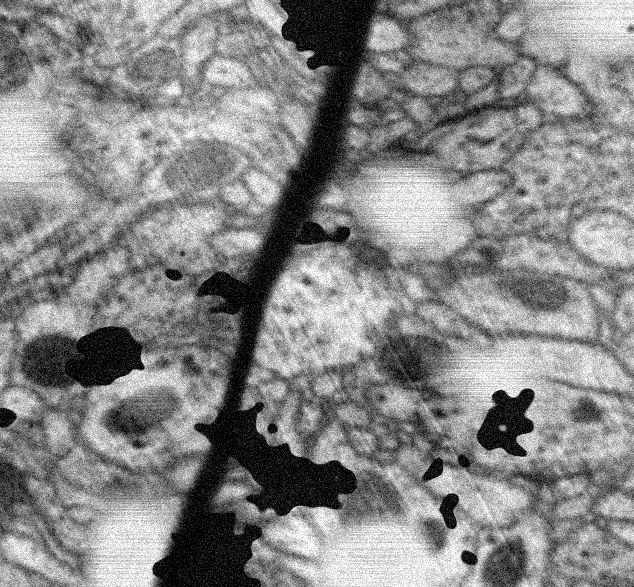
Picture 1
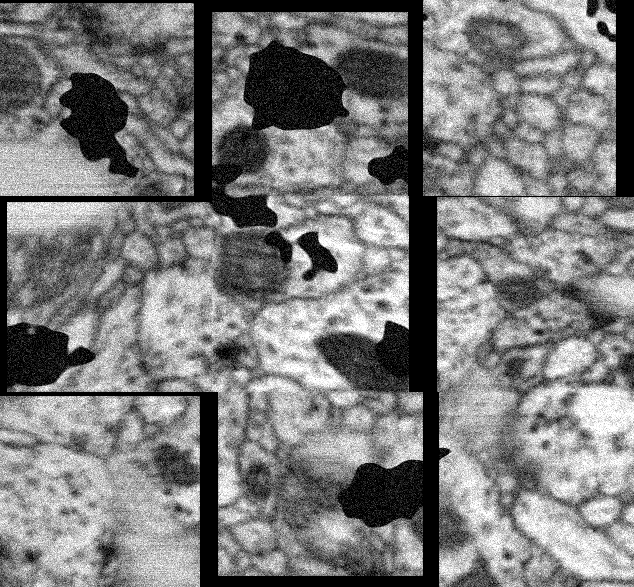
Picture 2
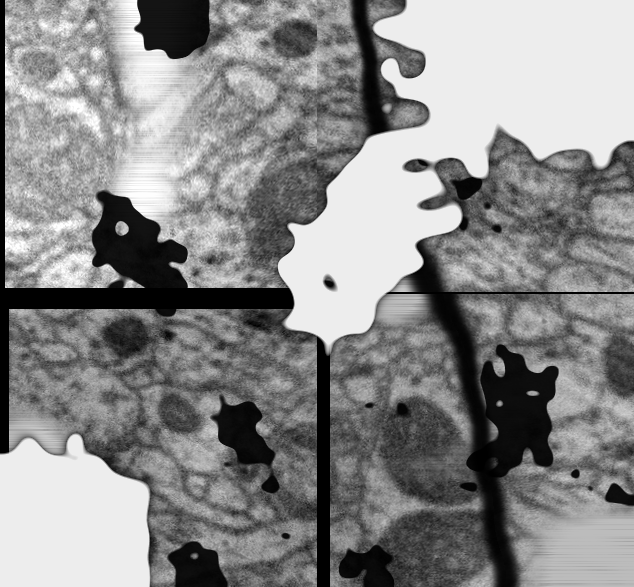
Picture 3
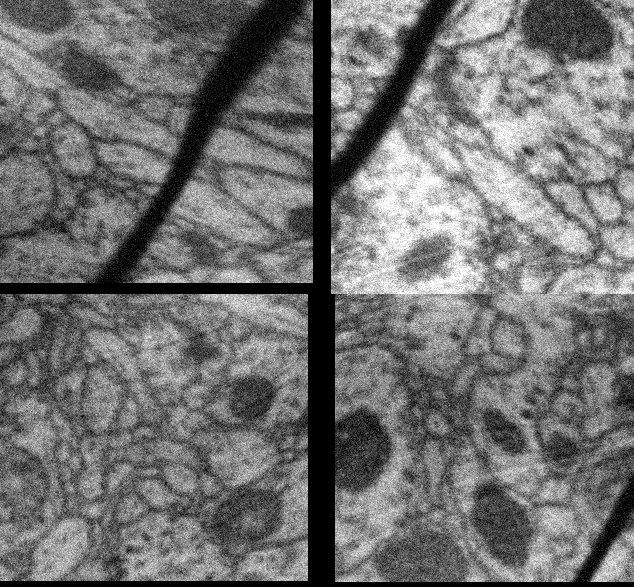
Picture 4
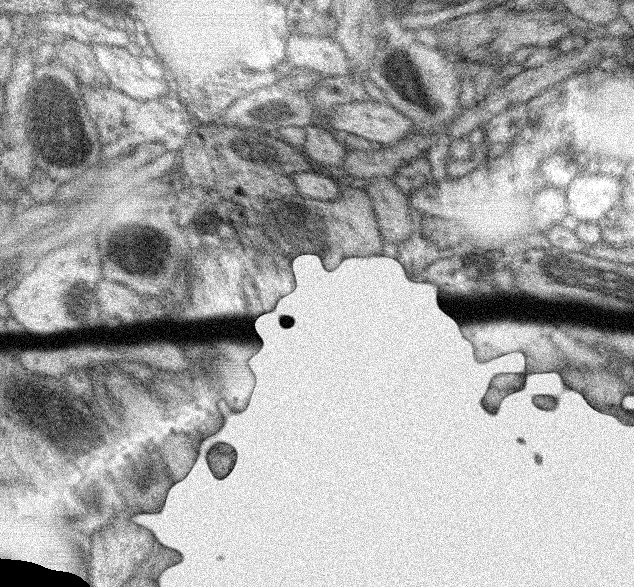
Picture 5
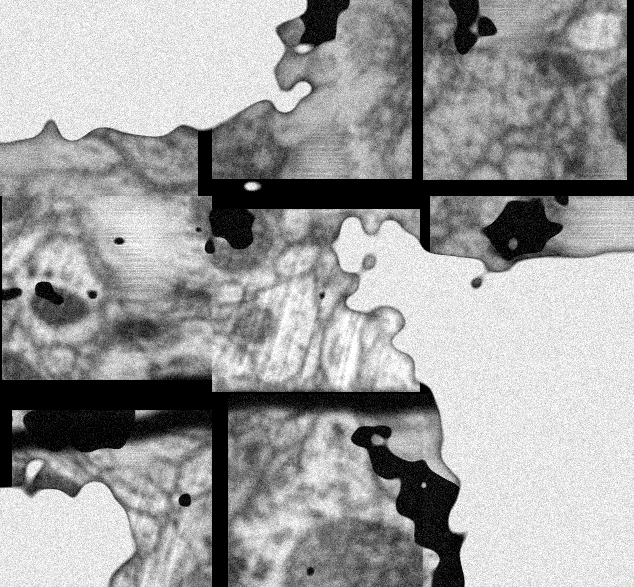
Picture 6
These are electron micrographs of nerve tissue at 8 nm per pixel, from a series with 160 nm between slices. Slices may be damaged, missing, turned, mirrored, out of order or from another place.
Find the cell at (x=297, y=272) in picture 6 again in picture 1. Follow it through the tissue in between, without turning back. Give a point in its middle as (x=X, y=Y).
(x=235, y=243)

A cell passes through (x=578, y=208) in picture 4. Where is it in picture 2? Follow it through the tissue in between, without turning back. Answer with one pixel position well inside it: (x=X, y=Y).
(x=600, y=510)

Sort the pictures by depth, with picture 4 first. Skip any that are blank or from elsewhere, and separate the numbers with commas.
4, 2, 3, 1, 5, 6

